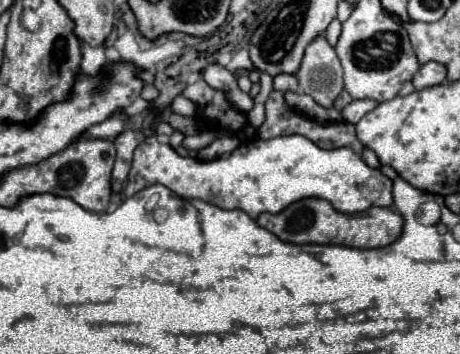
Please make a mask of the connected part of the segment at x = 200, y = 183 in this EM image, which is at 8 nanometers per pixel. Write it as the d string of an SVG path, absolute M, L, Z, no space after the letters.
M288 135L288 137L274 137L274 139L254 139L242 143L238 149L234 149L230 155L222 155L212 161L198 161L192 157L178 155L170 145L162 145L156 141L156 137L146 137L134 153L132 169L130 169L130 181L124 189L126 197L136 195L140 189L146 189L150 185L164 185L172 189L176 195L184 199L202 199L208 201L220 209L240 209L248 213L252 219L256 219L260 213L280 213L290 203L304 199L304 197L320 197L328 199L336 211L340 213L362 213L370 207L390 207L392 205L392 181L380 173L380 169L368 167L366 161L356 155L348 147L340 149L320 149L316 143L308 141L300 135Z

